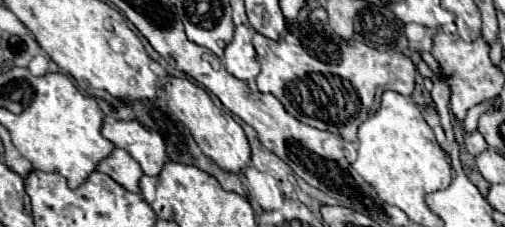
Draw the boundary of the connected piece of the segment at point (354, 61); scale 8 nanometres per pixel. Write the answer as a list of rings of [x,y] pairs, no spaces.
[[[298,23],[280,41],[266,39],[254,33],[252,45],[262,65],[256,85],[262,93],[272,93],[282,101],[286,111],[298,121],[324,129],[338,131],[344,141],[354,143],[360,123],[378,109],[384,91],[410,95],[414,91],[416,67],[410,57],[394,51],[376,51],[364,43],[346,43],[334,35],[328,25]]]

